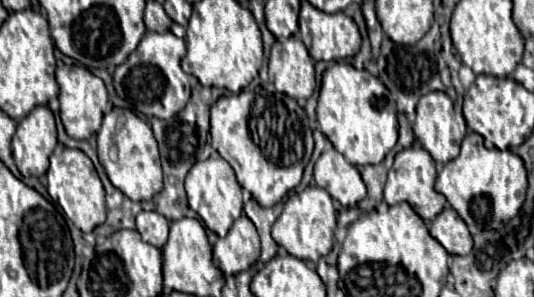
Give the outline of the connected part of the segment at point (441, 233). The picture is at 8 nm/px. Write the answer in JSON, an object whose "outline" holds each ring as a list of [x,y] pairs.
{"outline":[[[449,206],[433,220],[429,232],[449,254],[465,256],[473,248],[473,238],[467,226],[463,224],[463,220],[459,220],[459,214]]]}

